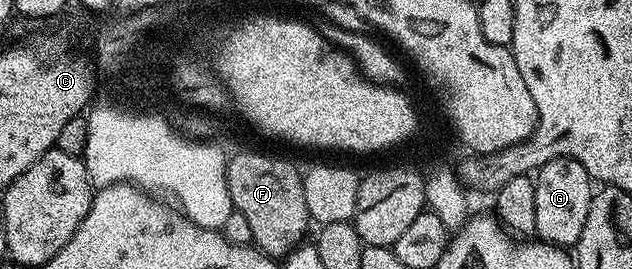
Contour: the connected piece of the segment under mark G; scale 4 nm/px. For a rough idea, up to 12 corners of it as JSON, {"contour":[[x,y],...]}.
{"contour":[[571,158],[533,175],[534,234],[574,248],[596,191]]}

